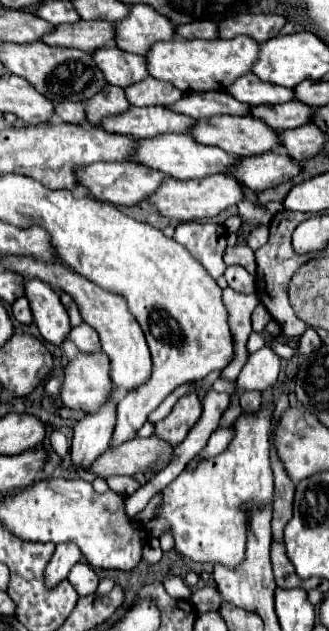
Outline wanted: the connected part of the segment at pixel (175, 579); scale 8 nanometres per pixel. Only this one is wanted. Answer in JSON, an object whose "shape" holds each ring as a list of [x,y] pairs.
{"shape":[[[169,576],[169,578],[165,578],[165,580],[163,580],[163,586],[165,586],[167,594],[173,596],[173,598],[183,598],[183,600],[187,600],[187,598],[191,596],[191,588],[189,588],[189,586],[185,584],[185,580],[179,578],[179,576]]]}

